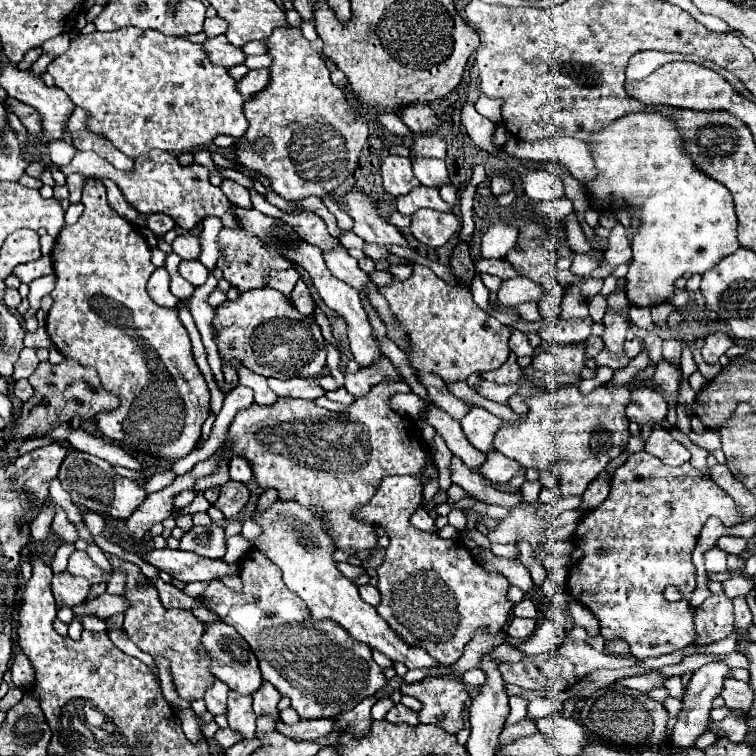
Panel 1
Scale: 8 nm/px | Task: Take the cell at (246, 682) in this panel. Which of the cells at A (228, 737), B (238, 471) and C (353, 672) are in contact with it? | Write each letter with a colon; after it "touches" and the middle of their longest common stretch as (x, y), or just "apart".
A: apart
B: apart
C: touches (249, 646)

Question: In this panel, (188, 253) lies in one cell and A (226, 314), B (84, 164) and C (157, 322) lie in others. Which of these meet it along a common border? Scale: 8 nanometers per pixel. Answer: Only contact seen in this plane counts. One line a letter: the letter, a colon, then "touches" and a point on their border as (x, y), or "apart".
A: apart
B: touches (186, 231)
C: apart

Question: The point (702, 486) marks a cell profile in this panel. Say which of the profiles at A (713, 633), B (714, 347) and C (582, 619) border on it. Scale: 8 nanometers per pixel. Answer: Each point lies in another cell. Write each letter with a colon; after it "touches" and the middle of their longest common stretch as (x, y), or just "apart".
A: touches (694, 630)
B: apart
C: touches (589, 611)

